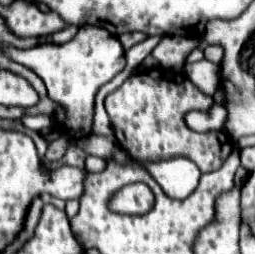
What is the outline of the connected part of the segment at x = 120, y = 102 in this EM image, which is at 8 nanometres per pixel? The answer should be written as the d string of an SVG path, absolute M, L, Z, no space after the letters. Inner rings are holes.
M151 68L129 76L115 92L105 98L105 108L115 130L117 144L129 152L135 160L165 160L173 156L185 156L193 160L201 172L213 172L233 150L233 142L224 130L193 132L183 124L183 114L191 110L209 110L213 96L201 92L185 74Z

